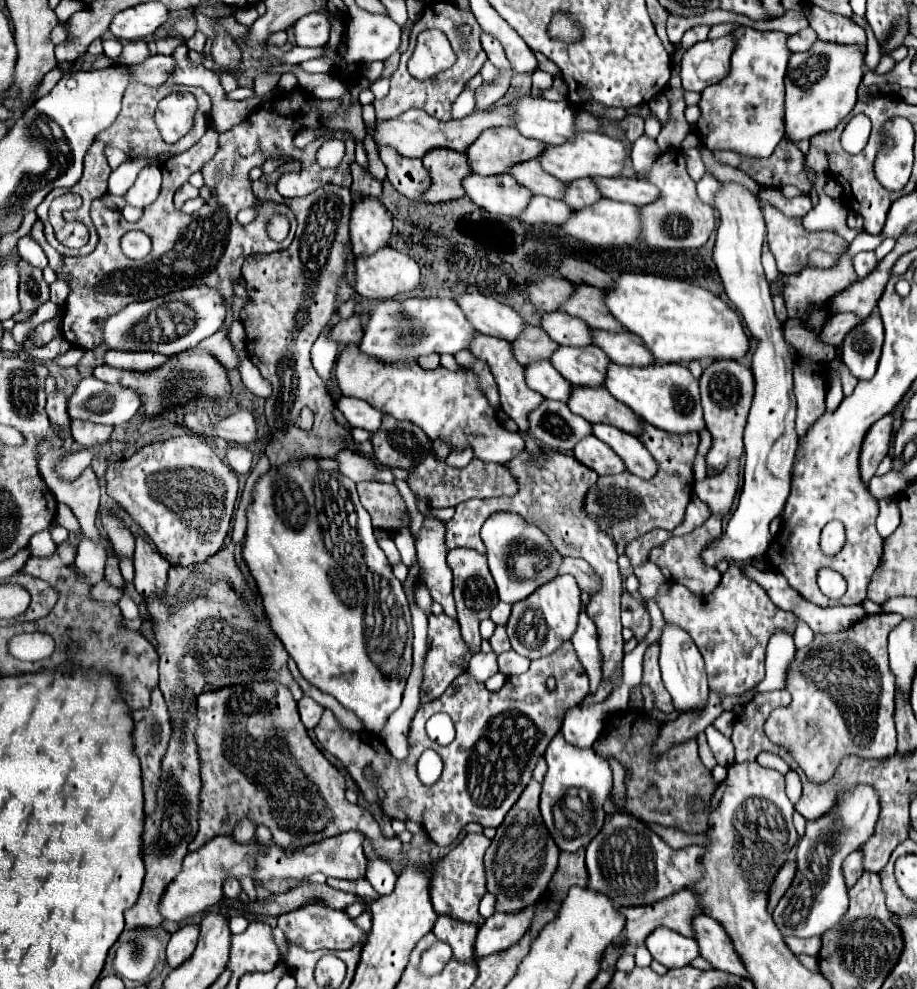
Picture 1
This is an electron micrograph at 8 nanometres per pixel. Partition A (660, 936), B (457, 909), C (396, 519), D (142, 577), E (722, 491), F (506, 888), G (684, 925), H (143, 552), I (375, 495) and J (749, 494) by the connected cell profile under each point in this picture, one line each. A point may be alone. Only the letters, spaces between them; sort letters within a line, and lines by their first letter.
A
B
C I
D H
E
F
G
J

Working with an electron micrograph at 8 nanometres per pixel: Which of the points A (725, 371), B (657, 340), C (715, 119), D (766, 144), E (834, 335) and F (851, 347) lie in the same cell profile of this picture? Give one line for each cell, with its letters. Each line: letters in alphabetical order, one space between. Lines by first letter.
A
B
C D
E
F

